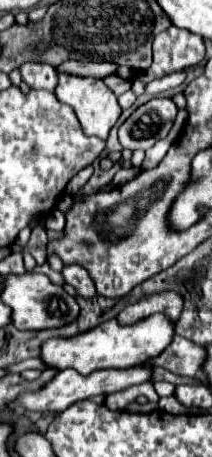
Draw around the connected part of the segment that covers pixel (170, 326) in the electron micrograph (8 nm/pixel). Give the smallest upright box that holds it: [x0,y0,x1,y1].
[41,314,175,376]

